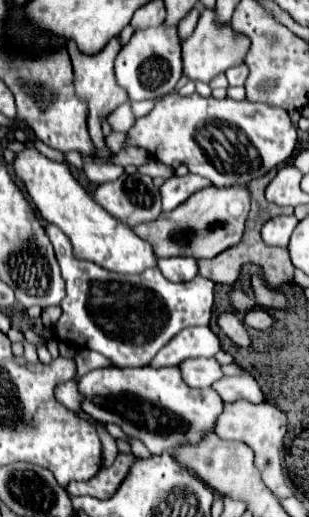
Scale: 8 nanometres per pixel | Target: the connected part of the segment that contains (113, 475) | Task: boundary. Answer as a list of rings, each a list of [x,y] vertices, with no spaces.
[[[118,454],[110,468],[102,468],[88,482],[70,482],[66,490],[68,490],[70,496],[88,494],[88,496],[94,496],[94,498],[110,498],[110,496],[116,494],[116,488],[120,488],[120,484],[128,476],[134,462],[136,462],[134,454]]]

